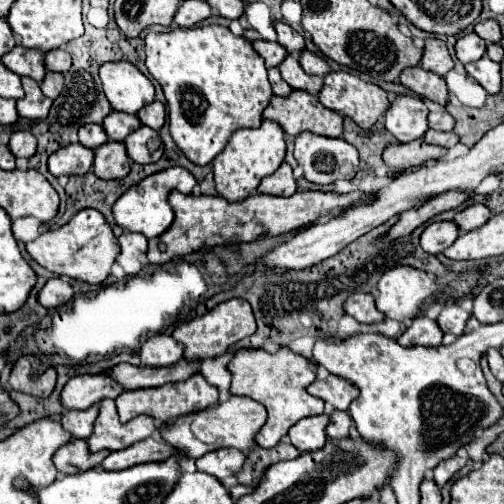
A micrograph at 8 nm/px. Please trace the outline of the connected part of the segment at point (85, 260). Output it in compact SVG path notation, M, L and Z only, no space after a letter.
M80 210L80 214L76 214L68 224L56 230L46 230L36 240L28 242L26 252L42 268L54 274L78 278L90 284L100 284L110 274L110 266L120 254L120 246L116 244L112 228L108 226L108 222L104 222L102 214L96 214L96 210Z

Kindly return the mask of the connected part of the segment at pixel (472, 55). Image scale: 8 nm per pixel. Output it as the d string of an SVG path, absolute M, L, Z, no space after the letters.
M470 32L470 34L464 34L462 38L458 38L456 42L456 56L462 64L470 64L470 62L476 62L478 58L482 58L482 54L486 52L486 42L476 34L476 32Z

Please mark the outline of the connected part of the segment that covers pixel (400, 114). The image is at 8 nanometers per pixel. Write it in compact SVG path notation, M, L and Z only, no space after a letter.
M398 94L386 112L386 130L400 142L422 138L428 130L428 108L422 98Z

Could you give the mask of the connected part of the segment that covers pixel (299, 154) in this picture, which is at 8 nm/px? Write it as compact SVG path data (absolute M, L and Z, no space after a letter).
M312 132L296 136L294 158L304 170L304 178L314 184L352 180L358 172L358 150L344 138L328 138Z

